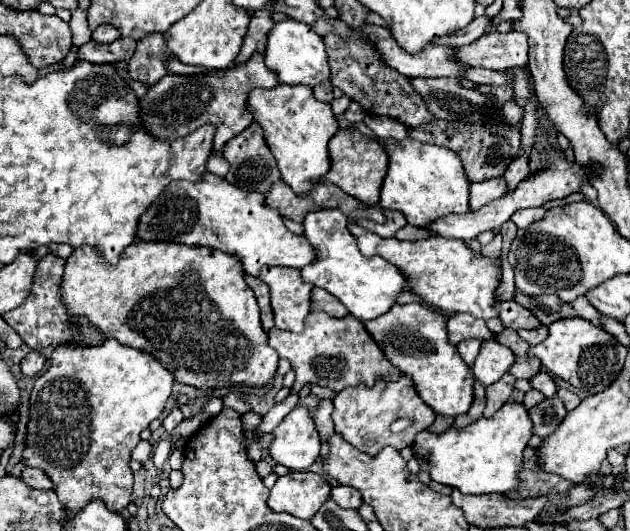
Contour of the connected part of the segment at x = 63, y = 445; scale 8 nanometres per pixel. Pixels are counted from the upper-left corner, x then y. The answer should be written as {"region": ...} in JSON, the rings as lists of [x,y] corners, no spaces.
{"region":[[[106,339],[98,347],[68,349],[68,345],[58,345],[52,351],[48,371],[42,373],[32,387],[30,423],[22,461],[28,467],[40,467],[50,475],[54,491],[66,509],[76,511],[90,499],[102,499],[110,511],[120,513],[130,503],[134,483],[128,465],[130,451],[140,441],[140,431],[164,411],[172,385],[172,373],[168,373],[152,353],[120,345],[116,339]]]}

